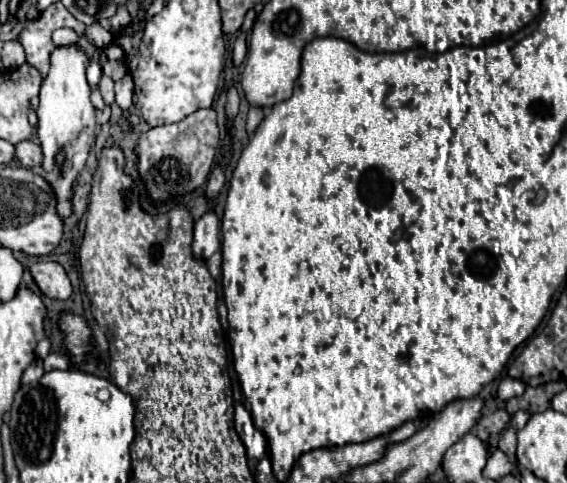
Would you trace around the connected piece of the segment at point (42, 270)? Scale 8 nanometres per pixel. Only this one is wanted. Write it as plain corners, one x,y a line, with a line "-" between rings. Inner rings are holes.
39,261
29,267
37,287
49,299
67,299
71,295
71,283
65,269
53,261

